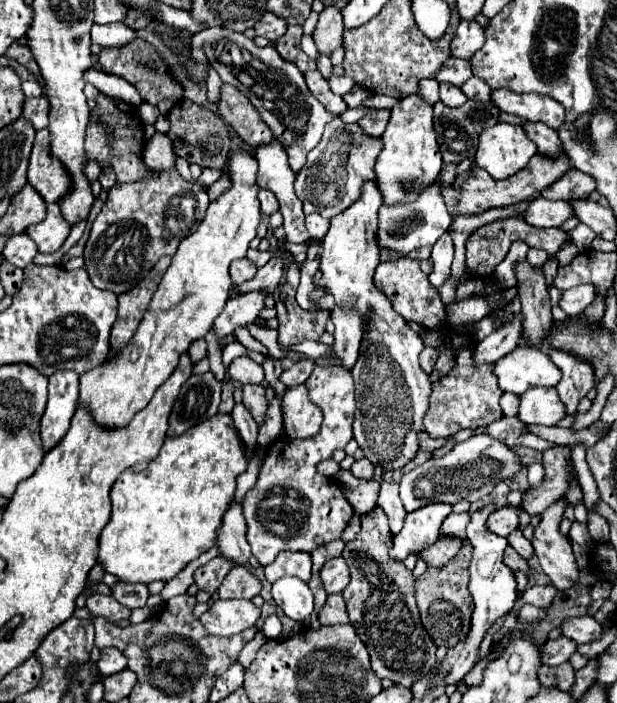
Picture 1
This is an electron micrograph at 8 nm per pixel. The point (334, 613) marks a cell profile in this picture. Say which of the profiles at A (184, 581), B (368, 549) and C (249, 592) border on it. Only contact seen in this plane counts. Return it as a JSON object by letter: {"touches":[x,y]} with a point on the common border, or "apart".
{"A":"apart","B":{"touches":[346,607]},"C":"apart"}

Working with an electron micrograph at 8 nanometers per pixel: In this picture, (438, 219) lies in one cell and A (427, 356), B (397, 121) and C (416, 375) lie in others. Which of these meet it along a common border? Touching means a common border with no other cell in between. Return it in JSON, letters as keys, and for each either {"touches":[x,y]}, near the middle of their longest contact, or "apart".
{"A":"apart","B":{"touches":[408,201]},"C":{"touches":[376,227]}}

